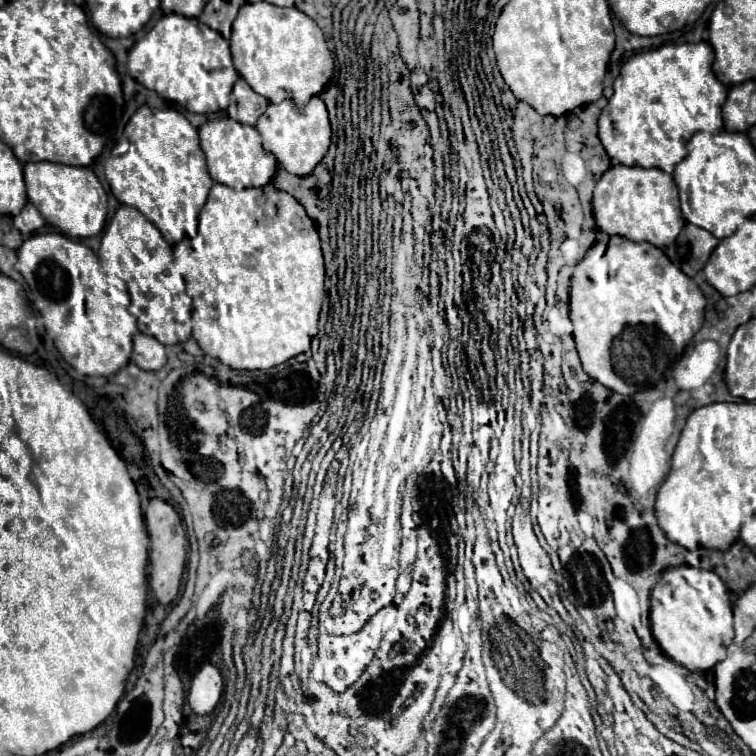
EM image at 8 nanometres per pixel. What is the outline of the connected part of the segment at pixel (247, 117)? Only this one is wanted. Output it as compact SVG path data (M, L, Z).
M238 80L232 89L230 104L227 108L229 118L238 120L242 124L254 126L260 114L266 110L268 100L260 94L256 94L246 80Z

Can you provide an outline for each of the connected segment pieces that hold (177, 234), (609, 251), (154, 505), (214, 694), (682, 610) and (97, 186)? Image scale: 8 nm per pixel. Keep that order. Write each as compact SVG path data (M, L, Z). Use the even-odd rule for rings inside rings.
M138 108L126 124L110 160L104 164L104 173L118 202L138 208L162 232L168 244L196 236L198 214L206 204L212 178L200 150L198 130L184 114L174 108Z
M598 234L598 236L600 236L600 238L596 240L596 244L588 250L588 254L584 256L584 260L576 266L576 270L574 270L574 274L572 274L572 286L570 286L570 320L572 320L572 324L574 324L574 342L578 342L576 348L578 348L578 354L580 354L584 372L586 372L590 378L598 380L600 384L604 384L606 388L610 388L610 390L614 390L614 392L618 392L618 394L634 394L634 392L640 392L640 390L644 390L644 388L652 388L656 382L660 382L660 380L664 378L666 368L646 368L646 334L644 334L644 336L640 334L640 338L638 338L636 332L628 332L628 336L620 336L620 334L624 332L624 326L654 324L654 326L658 326L664 334L668 334L668 338L674 342L674 348L680 352L680 350L684 350L684 346L690 342L690 338L700 330L702 320L704 320L706 300L704 300L700 288L696 286L696 282L694 282L692 278L688 278L680 268L676 268L676 266L666 258L666 254L664 254L662 250L658 250L656 246L652 246L652 244L648 244L648 242L636 244L634 240L628 240L628 238L622 238L622 236L610 236L609 240L608 236L604 236L604 234Z
M152 498L144 516L146 516L146 528L150 534L150 542L152 542L150 586L160 604L170 604L180 592L180 580L182 580L182 572L184 572L184 564L186 564L186 548L188 548L186 532L184 532L182 520L180 520L178 512L174 510L174 506L162 498Z
M204 664L192 680L188 704L196 714L210 714L218 706L224 692L224 680L214 664Z
M685 565L668 568L654 586L650 628L668 658L692 672L710 670L726 658L726 648L735 637L732 603L725 583L715 572Z
M28 162L24 164L24 182L28 200L40 210L48 224L60 228L66 236L88 238L104 230L106 224L106 192L90 168L74 168L52 162Z

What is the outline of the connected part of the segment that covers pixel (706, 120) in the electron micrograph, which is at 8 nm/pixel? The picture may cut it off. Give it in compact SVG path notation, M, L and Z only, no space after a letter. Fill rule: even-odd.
M698 42L638 52L622 64L614 94L598 120L598 138L612 166L664 166L664 172L672 172L688 154L686 144L692 134L722 130L722 106L728 88L714 76L712 62L712 46Z

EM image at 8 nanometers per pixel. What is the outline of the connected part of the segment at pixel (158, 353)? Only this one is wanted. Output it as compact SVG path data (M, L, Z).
M138 332L134 336L134 350L130 360L142 370L160 370L166 364L166 352L154 336Z

